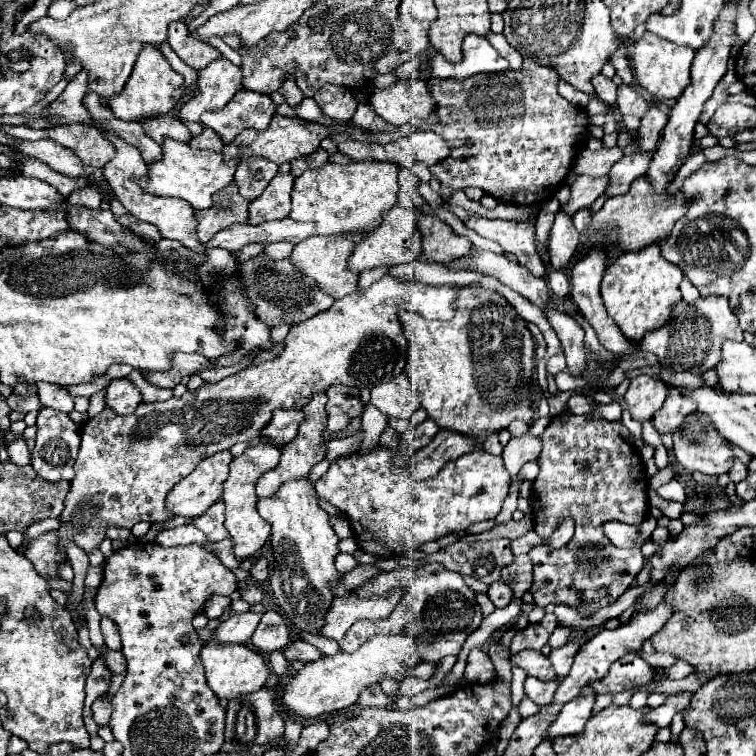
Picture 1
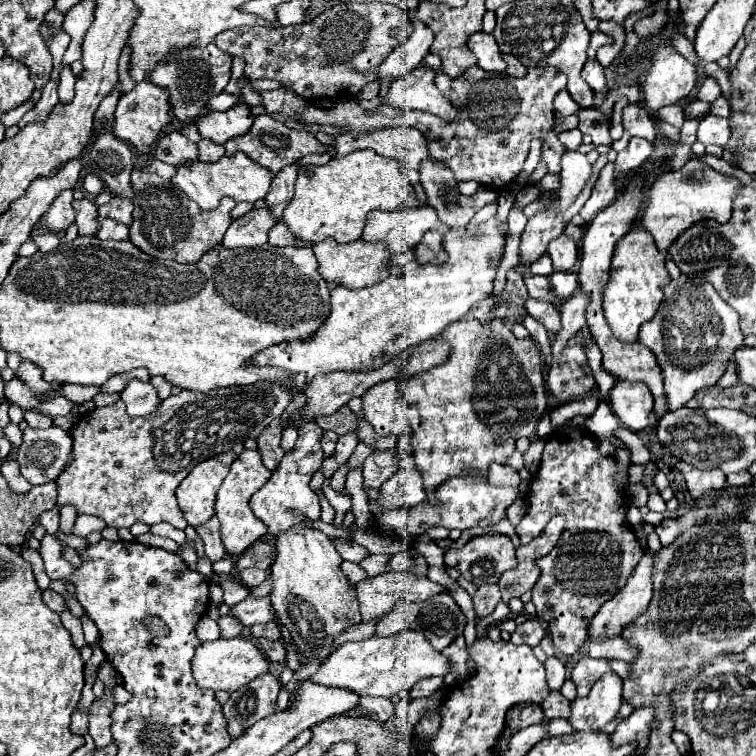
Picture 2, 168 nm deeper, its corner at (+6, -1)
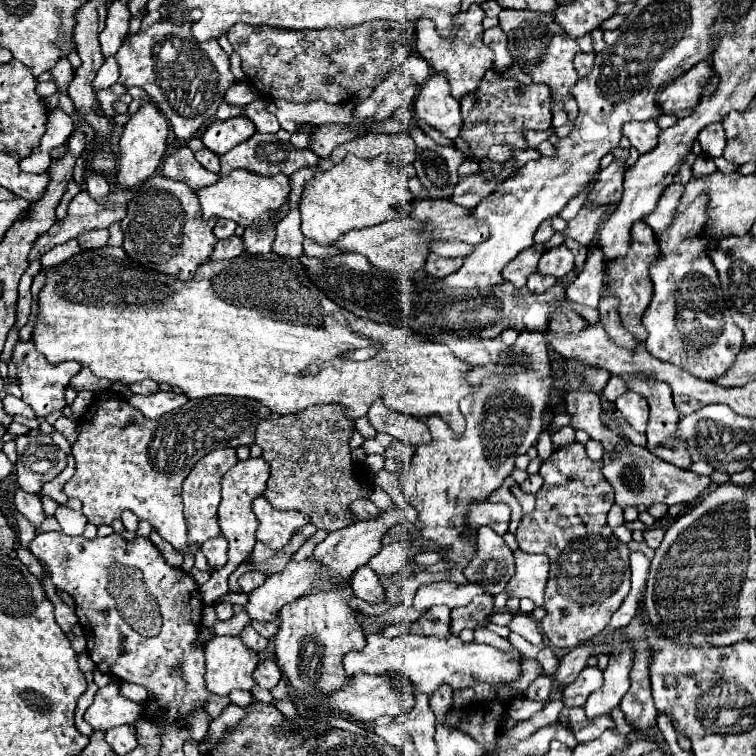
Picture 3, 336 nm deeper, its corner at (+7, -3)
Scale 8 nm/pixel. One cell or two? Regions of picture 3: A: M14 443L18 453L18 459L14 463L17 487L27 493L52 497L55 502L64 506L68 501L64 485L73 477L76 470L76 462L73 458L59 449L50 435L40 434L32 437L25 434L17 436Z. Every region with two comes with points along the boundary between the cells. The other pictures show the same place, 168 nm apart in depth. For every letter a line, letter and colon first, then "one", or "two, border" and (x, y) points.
A: two, border (69, 457), (66, 466), (60, 473), (41, 487), (41, 493)

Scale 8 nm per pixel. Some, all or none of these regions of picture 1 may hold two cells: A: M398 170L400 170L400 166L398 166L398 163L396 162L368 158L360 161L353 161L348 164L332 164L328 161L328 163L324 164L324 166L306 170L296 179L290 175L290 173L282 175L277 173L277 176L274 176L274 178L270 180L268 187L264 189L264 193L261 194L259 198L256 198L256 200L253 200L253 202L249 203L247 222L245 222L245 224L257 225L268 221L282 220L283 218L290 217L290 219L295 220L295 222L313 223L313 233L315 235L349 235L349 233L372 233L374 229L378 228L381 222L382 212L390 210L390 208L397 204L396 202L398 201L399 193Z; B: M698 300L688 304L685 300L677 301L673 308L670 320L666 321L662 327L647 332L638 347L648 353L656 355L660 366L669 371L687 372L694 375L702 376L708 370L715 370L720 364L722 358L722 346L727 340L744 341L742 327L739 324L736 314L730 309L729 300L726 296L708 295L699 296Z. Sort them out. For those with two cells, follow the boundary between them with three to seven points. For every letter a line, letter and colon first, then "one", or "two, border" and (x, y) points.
A: two, border (294, 178), (290, 191), (289, 216)
B: one

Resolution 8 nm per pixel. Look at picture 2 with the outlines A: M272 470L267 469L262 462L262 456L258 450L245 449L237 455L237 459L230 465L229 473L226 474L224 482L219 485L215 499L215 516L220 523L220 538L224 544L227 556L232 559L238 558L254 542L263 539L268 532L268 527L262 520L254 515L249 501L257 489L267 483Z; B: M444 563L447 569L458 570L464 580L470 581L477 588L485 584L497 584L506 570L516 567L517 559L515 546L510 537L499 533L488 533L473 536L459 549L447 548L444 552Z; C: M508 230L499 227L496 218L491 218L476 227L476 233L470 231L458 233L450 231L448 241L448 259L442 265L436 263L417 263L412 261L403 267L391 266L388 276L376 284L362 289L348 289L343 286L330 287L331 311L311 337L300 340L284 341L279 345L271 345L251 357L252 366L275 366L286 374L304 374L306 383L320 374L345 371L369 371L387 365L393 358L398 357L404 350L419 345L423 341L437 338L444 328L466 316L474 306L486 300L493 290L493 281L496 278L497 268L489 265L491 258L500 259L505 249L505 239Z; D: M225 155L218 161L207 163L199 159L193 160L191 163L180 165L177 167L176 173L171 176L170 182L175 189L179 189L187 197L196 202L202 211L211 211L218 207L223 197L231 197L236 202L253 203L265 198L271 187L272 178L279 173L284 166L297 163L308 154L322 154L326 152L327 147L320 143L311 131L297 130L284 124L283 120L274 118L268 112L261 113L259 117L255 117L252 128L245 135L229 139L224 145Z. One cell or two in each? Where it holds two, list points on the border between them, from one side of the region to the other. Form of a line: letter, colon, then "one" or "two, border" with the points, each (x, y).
A: one
B: one
C: one
D: two, border (225, 155), (242, 151), (273, 175)

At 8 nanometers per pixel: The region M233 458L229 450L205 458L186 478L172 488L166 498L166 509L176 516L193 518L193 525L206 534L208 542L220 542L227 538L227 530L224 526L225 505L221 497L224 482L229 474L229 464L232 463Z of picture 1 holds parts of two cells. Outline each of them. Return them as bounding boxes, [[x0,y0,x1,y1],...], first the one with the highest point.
[[166,450,234,518],[193,500,227,542]]

